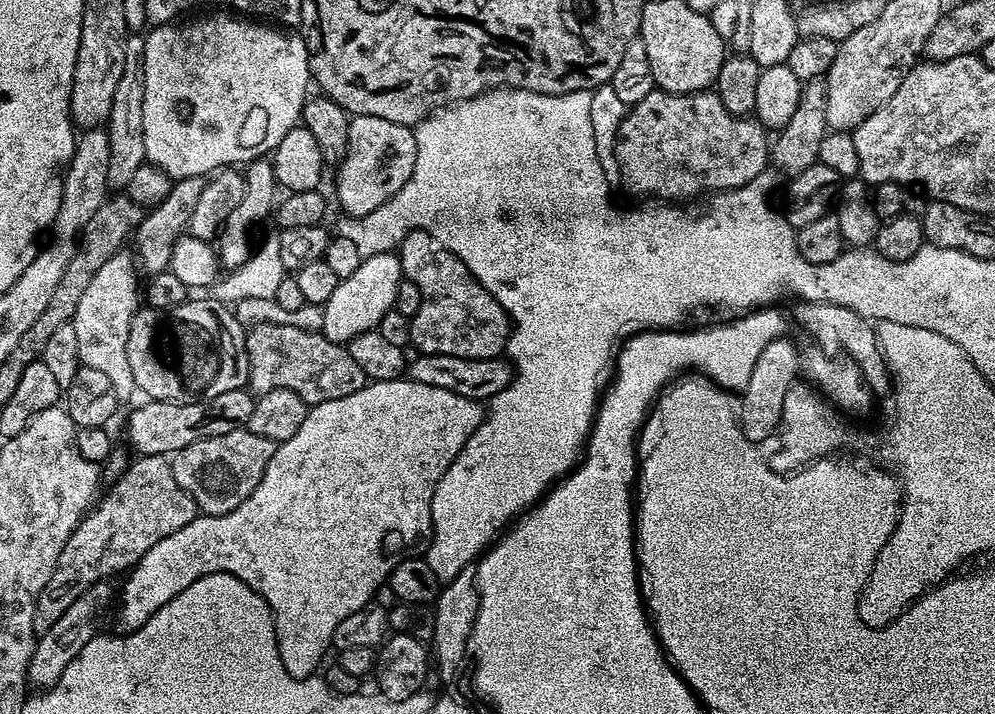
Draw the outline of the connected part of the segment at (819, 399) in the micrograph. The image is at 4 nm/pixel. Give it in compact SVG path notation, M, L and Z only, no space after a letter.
M807 382L792 383L783 399L781 420L777 428L763 441L764 452L768 455L767 467L773 473L787 474L799 472L807 464L821 460L841 451L840 443L848 436L844 425L845 417L833 405L829 404L811 384Z

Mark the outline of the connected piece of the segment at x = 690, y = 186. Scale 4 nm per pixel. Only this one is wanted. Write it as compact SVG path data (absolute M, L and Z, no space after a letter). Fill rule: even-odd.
M654 90L650 94L646 94L646 98L642 98L642 102L638 102L637 104L631 105L629 107L627 114L624 115L624 121L622 122L622 126L618 126L618 138L616 139L616 161L618 162L618 170L620 171L620 184L622 188L625 188L626 191L629 192L632 196L652 196L648 198L655 198L660 202L688 202L688 199L691 196L700 196L703 192L708 192L707 194L715 194L717 192L727 192L730 188L740 188L744 184L749 184L749 182L755 178L760 172L765 171L769 167L770 164L770 136L766 131L763 124L760 123L759 120L755 118L749 118L746 116L735 116L734 114L730 114L730 110L726 110L726 106L722 106L722 102L720 99L716 97L715 91L705 90L703 92L691 92L690 94L670 94L669 92L662 92L659 90Z

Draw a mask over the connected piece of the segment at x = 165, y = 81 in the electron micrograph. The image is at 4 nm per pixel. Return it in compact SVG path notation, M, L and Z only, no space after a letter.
M224 14L228 16L204 16L201 20L188 20L183 22L173 22L171 24L161 24L151 29L152 33L144 36L145 54L144 54L144 101L142 102L142 130L144 131L144 141L146 142L146 160L147 163L156 164L166 175L181 180L182 178L190 178L191 176L207 177L209 174L215 173L217 170L229 166L247 166L254 160L267 157L278 146L278 142L282 142L282 138L286 138L288 129L297 127L301 123L301 112L306 100L310 96L308 84L310 88L310 73L308 71L308 44L305 42L303 35L296 30L285 30L280 26L273 26L268 22L257 22L252 18L241 18L236 14Z

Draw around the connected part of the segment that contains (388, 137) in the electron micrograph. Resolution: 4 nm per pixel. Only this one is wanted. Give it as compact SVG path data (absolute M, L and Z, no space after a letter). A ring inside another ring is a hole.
M352 116L349 119L349 144L336 172L336 200L345 208L349 217L365 216L370 210L378 210L410 178L416 161L416 133L409 125L386 122L386 118Z

